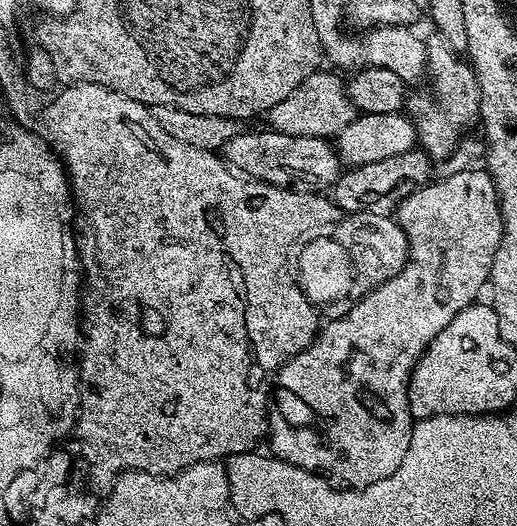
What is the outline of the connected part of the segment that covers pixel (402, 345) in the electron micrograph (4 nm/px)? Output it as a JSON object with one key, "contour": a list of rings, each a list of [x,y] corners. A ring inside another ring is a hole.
{"contour":[[[470,169],[460,171],[454,175],[442,174],[442,179],[434,178],[432,181],[420,187],[415,193],[411,193],[398,205],[395,212],[395,220],[402,227],[403,233],[409,242],[408,262],[402,267],[402,271],[395,277],[383,281],[378,287],[360,296],[361,299],[346,315],[333,319],[329,324],[322,326],[313,343],[307,349],[303,349],[297,355],[285,360],[275,372],[275,398],[268,404],[267,414],[269,425],[267,428],[268,450],[273,458],[281,459],[285,463],[295,465],[304,471],[310,471],[321,479],[326,479],[329,486],[338,491],[358,491],[367,485],[375,485],[375,481],[383,481],[383,477],[391,477],[395,469],[399,469],[404,454],[407,453],[407,445],[411,443],[411,433],[415,422],[413,414],[409,412],[409,378],[413,376],[415,365],[421,360],[421,355],[439,337],[443,331],[455,319],[463,309],[472,307],[481,290],[486,290],[491,273],[491,265],[495,261],[495,249],[499,249],[499,237],[501,236],[501,214],[499,213],[499,201],[495,193],[495,185],[491,181],[488,171],[484,169]]]}

